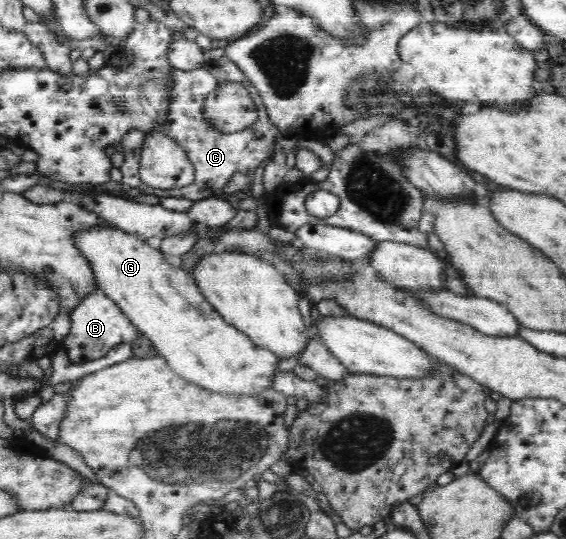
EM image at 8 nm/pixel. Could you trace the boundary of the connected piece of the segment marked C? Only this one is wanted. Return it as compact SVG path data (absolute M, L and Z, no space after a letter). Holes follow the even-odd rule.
M224 56L218 61L215 61L215 62L210 61L208 63L200 64L199 67L196 67L196 69L180 69L178 67L170 67L170 69L166 69L165 72L161 73L161 76L159 77L159 81L161 81L161 83L162 83L163 91L166 92L166 110L164 110L163 117L158 119L158 121L155 121L155 125L152 126L150 130L146 131L146 133L144 133L144 140L143 140L143 144L142 144L141 148L127 149L127 148L122 147L124 161L123 161L122 165L120 165L120 168L119 168L123 175L122 180L121 180L122 185L125 185L126 187L128 187L128 189L132 188L132 187L138 188L138 187L140 187L140 185L142 185L142 180L141 180L141 177L139 176L139 167L140 167L140 158L142 155L142 148L143 148L145 141L148 140L150 136L154 136L154 135L162 135L162 136L166 136L166 137L170 138L170 140L174 140L174 142L176 142L176 144L178 144L178 146L180 146L180 148L182 148L187 153L187 156L190 158L190 161L194 164L194 167L195 167L194 181L190 185L176 189L176 191L174 191L174 197L183 197L183 198L191 199L194 201L206 199L206 198L222 198L222 185L224 185L224 183L226 183L226 181L228 181L228 179L230 179L230 177L232 177L232 173L236 173L236 171L248 171L248 169L256 169L258 167L258 165L260 165L260 163L262 163L262 161L271 159L271 157L274 153L274 148L276 146L275 140L276 140L277 130L274 129L273 126L270 124L269 118L267 117L267 114L265 113L264 109L262 109L259 106L259 100L257 97L258 90L254 87L254 85L249 84L249 81L246 79L246 76L243 75L242 71L240 71L240 69L238 69L238 66L236 66L236 64L234 64L234 62L230 62ZM228 83L240 84L244 87L249 88L250 93L258 106L258 109L257 109L258 110L258 113L257 113L258 120L251 127L248 127L247 129L244 129L244 130L236 132L236 133L229 133L228 135L226 135L226 134L222 134L222 133L218 132L216 129L213 129L207 123L207 120L204 118L204 113L202 110L202 103L204 103L204 99L205 99L206 95L208 95L208 93L210 93L210 91L217 89L217 87L220 84L228 84Z

